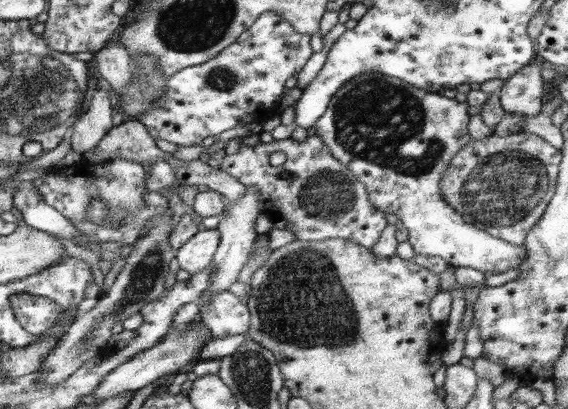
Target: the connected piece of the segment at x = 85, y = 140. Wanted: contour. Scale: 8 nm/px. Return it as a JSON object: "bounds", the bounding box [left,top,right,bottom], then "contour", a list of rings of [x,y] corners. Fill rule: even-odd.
{"bounds":[70,91,114,153],"contour":[[[96,91],[89,94],[88,109],[72,128],[70,145],[72,151],[84,153],[96,147],[103,137],[112,129],[114,105],[110,103],[114,91]]]}

